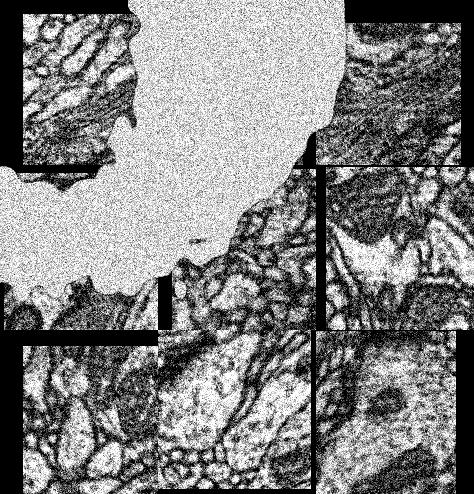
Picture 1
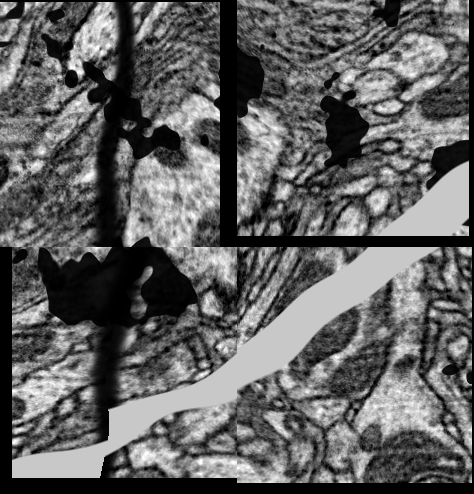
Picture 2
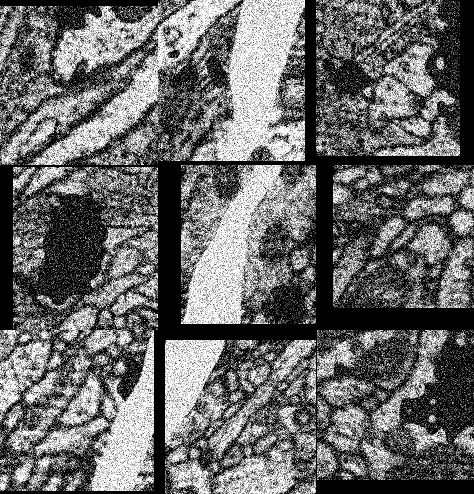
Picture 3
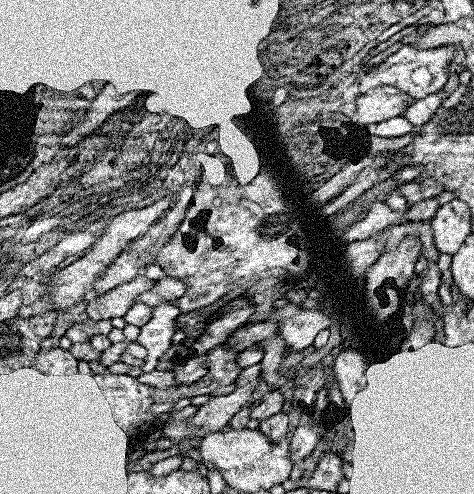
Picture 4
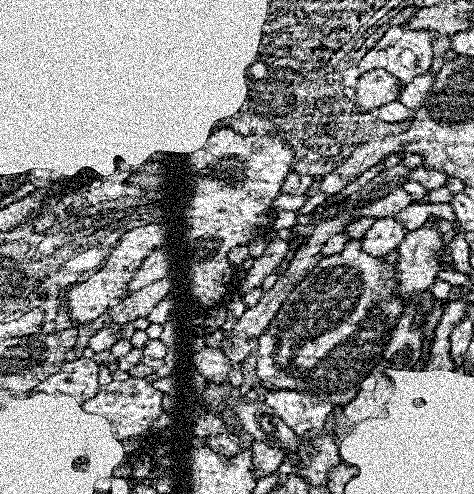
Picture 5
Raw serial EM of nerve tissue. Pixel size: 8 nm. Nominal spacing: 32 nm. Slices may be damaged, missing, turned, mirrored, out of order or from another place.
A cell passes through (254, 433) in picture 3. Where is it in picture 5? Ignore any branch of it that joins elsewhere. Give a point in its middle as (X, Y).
(209, 425)

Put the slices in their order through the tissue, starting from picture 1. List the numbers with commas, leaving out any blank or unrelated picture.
1, 4, 5, 2, 3

